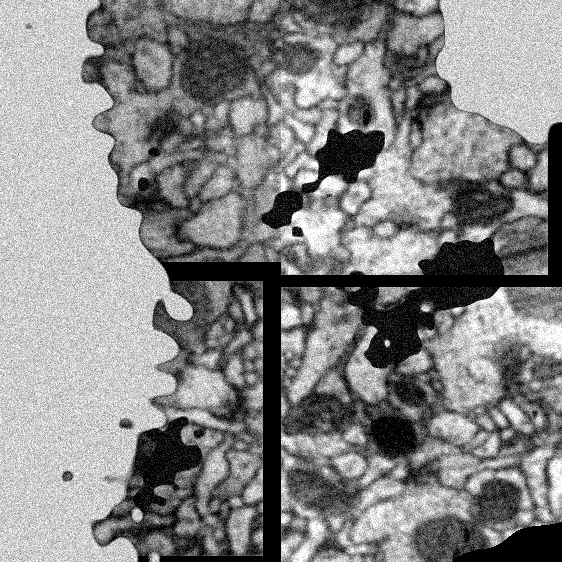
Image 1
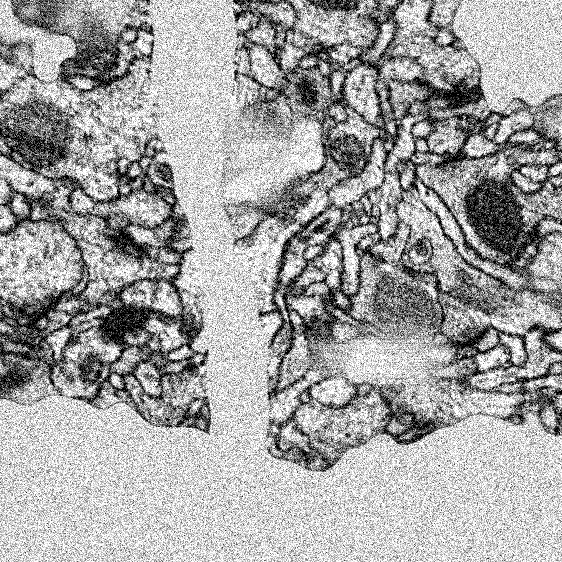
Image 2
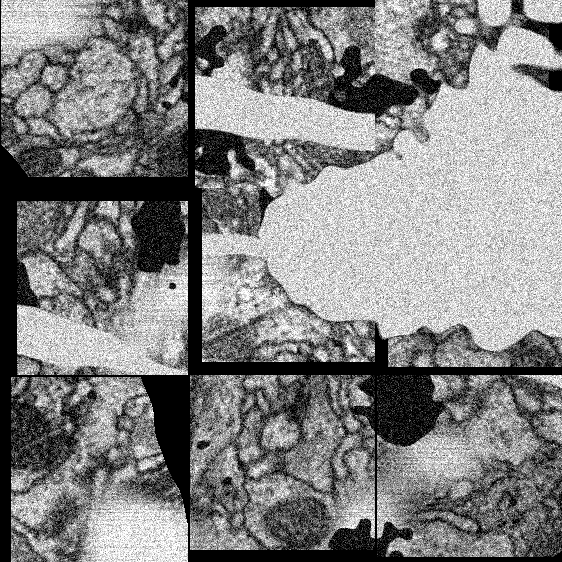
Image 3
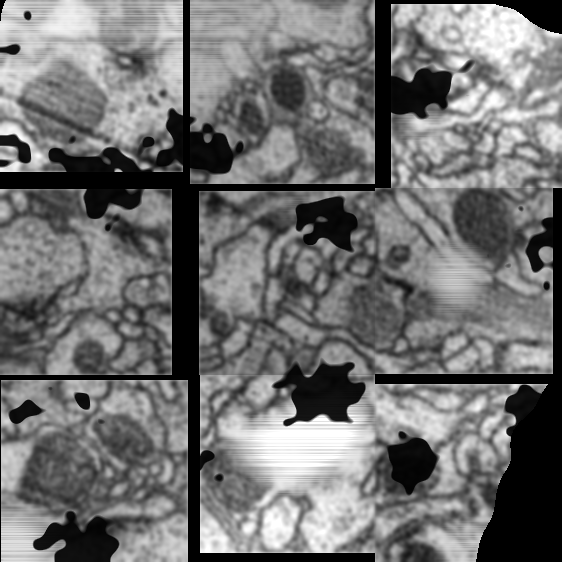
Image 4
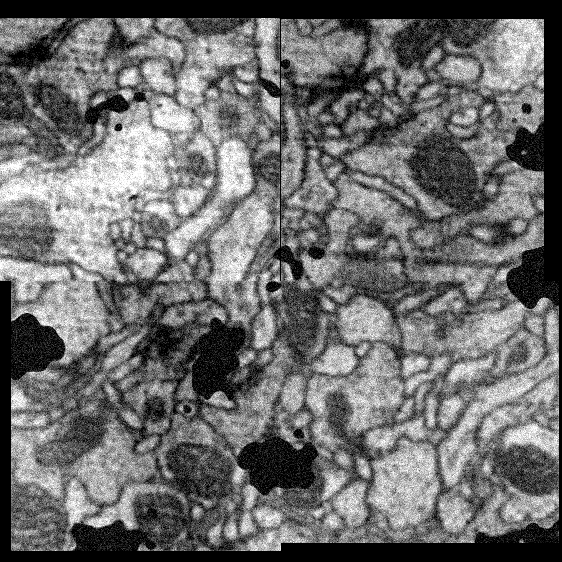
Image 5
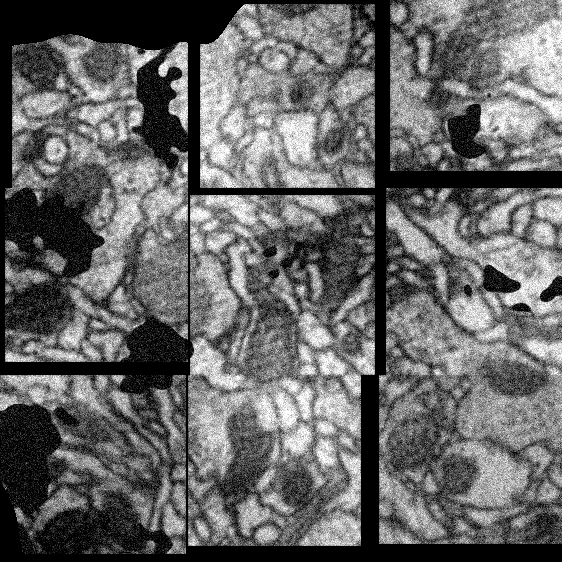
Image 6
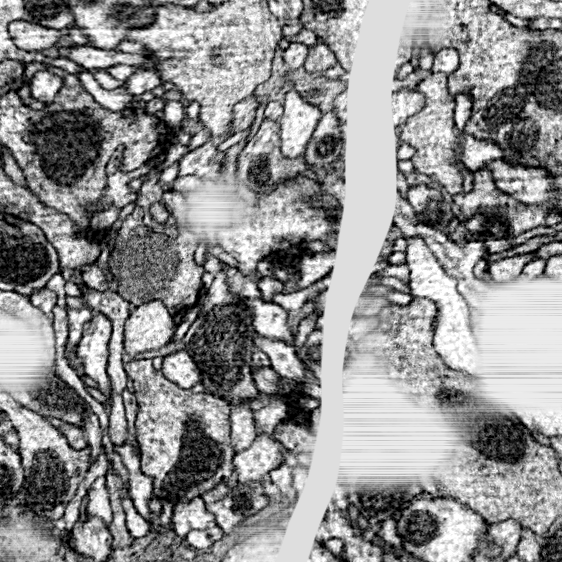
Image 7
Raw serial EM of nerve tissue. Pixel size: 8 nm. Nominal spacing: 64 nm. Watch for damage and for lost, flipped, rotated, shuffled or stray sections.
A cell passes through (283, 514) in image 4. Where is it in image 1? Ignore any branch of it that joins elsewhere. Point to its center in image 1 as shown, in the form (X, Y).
(152, 61)

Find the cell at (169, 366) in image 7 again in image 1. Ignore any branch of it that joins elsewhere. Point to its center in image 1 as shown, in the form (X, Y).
(222, 177)

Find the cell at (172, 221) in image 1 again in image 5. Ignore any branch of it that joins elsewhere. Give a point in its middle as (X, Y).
(468, 338)

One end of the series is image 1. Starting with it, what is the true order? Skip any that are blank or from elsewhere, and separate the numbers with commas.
1, 4, 2, 5, 3, 6, 7

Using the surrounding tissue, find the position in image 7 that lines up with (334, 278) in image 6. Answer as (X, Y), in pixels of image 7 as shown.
(311, 279)

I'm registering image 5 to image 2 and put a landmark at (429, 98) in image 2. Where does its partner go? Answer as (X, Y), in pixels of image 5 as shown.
(319, 90)

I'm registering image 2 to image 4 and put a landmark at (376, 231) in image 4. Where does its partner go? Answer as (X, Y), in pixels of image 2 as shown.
(404, 227)

